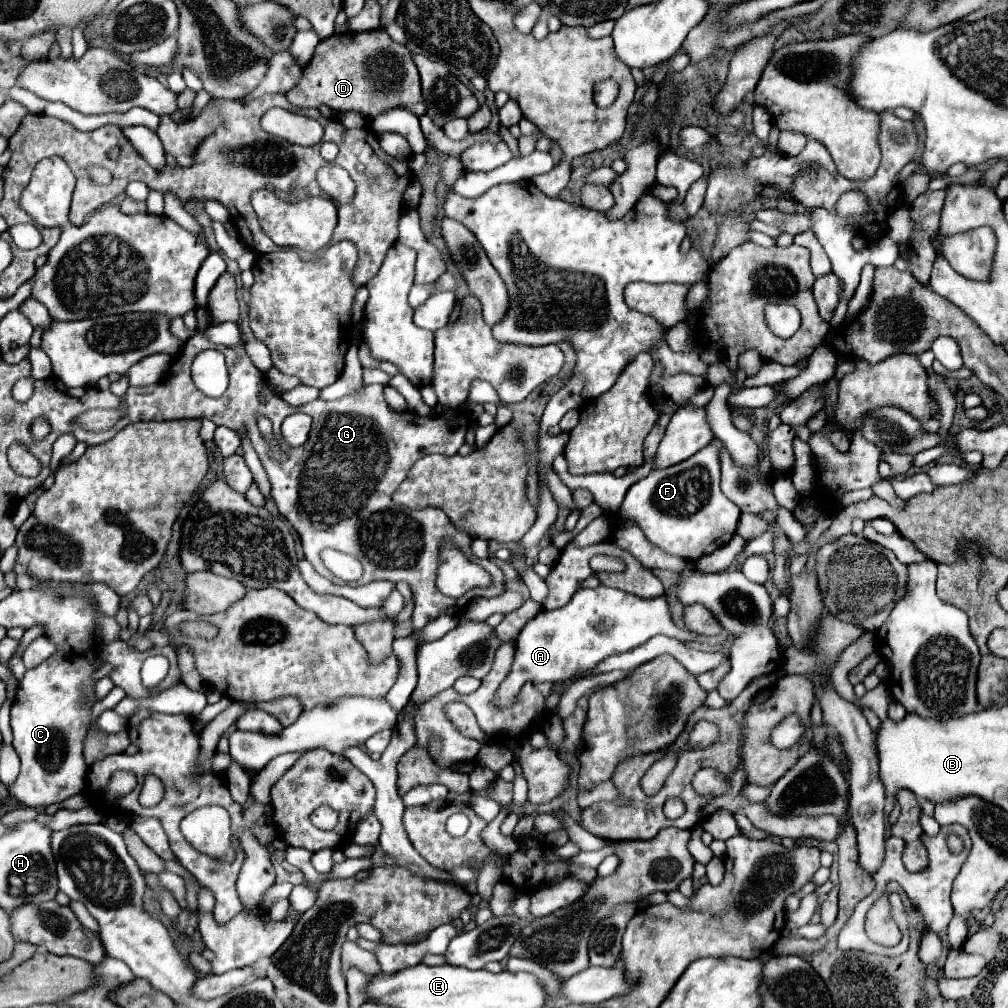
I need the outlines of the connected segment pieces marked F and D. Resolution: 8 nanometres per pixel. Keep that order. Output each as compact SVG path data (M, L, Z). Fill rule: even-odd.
M708 444L706 448L702 448L702 452L696 452L690 460L684 460L684 462L674 464L674 466L670 466L670 468L654 470L650 476L638 480L638 482L636 482L634 486L630 486L630 490L626 492L626 498L624 498L622 508L620 508L620 514L622 514L622 516L628 516L628 518L632 518L632 520L636 520L636 524L642 528L642 532L646 534L646 538L648 538L652 544L656 544L656 546L660 546L662 550L666 550L668 554L680 556L680 558L684 558L684 560L698 560L698 558L702 558L702 556L706 556L706 554L710 554L710 552L722 548L724 544L728 544L730 538L732 538L734 532L736 532L736 524L738 524L738 518L740 518L740 510L738 510L738 506L732 504L730 500L726 500L726 496L724 496L722 490L720 490L720 460L718 460L718 448L716 448L716 444ZM688 506L694 506L694 508L692 508L694 512L690 512ZM672 512L682 512L682 514L688 514L688 512L690 512L690 514L688 514L688 516L680 516L680 514L672 514Z
M386 30L332 34L316 46L316 54L304 68L302 80L286 94L288 102L298 108L318 108L320 104L332 110L356 110L364 118L374 118L378 112L394 106L406 106L416 116L426 114L426 100L420 88L418 68L406 46L396 44Z

